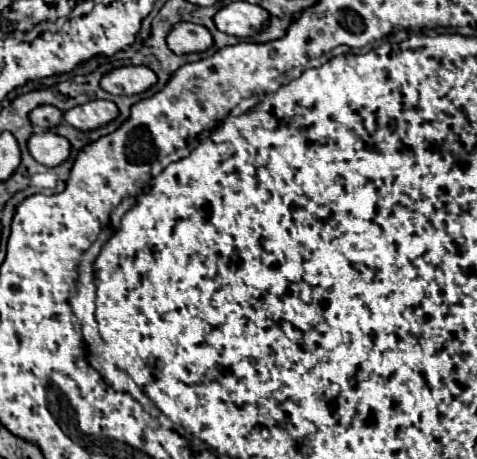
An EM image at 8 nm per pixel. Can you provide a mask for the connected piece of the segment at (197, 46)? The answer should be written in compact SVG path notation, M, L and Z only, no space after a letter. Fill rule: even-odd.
M177 23L167 35L167 45L177 55L203 53L213 47L213 37L207 27L195 23Z

